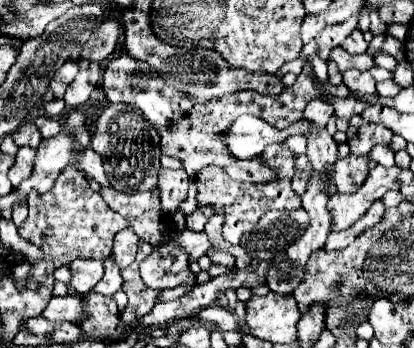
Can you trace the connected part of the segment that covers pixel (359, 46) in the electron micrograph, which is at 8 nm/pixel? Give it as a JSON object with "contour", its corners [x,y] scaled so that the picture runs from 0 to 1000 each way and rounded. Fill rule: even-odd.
{"contour":[[[853,86],[853,92],[833,109],[833,121],[824,126],[824,138],[838,144],[843,155],[877,155],[877,149],[886,149],[891,126],[877,115],[877,92],[872,92],[872,86]]]}

